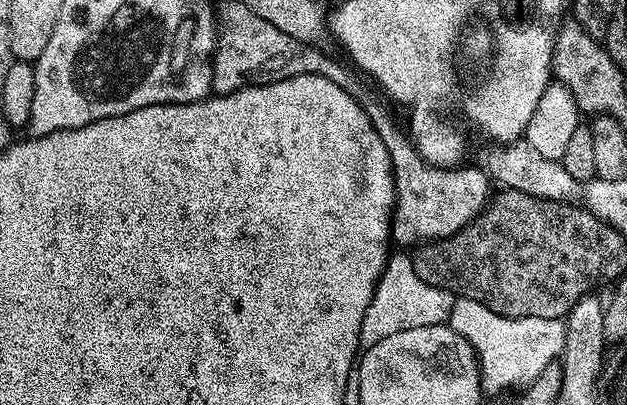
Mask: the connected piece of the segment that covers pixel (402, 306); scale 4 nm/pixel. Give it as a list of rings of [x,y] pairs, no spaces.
[[[389,254],[388,263],[384,266],[379,281],[376,282],[374,295],[366,309],[366,317],[362,317],[361,344],[369,345],[406,329],[447,324],[453,302],[452,292],[438,289],[434,285],[426,285],[426,281],[422,281],[418,273],[414,273],[411,254]]]

